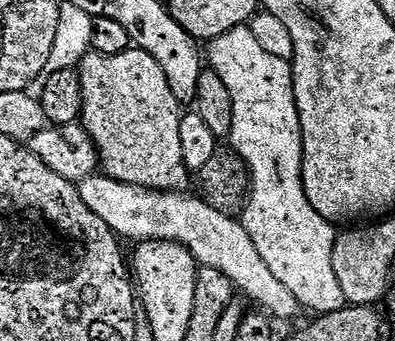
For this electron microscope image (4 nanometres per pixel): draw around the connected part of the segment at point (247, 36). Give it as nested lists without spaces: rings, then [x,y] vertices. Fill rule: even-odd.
[[[235,28],[218,38],[214,38],[206,48],[206,64],[211,71],[222,78],[230,99],[234,101],[234,126],[230,137],[230,147],[248,164],[251,176],[251,191],[243,210],[242,223],[246,234],[254,241],[258,254],[270,266],[270,271],[294,298],[312,314],[327,314],[345,307],[342,286],[334,278],[334,242],[338,235],[331,220],[322,218],[304,193],[302,166],[304,165],[304,135],[300,133],[300,119],[294,98],[291,63],[282,58],[266,54],[254,34],[247,28]]]

